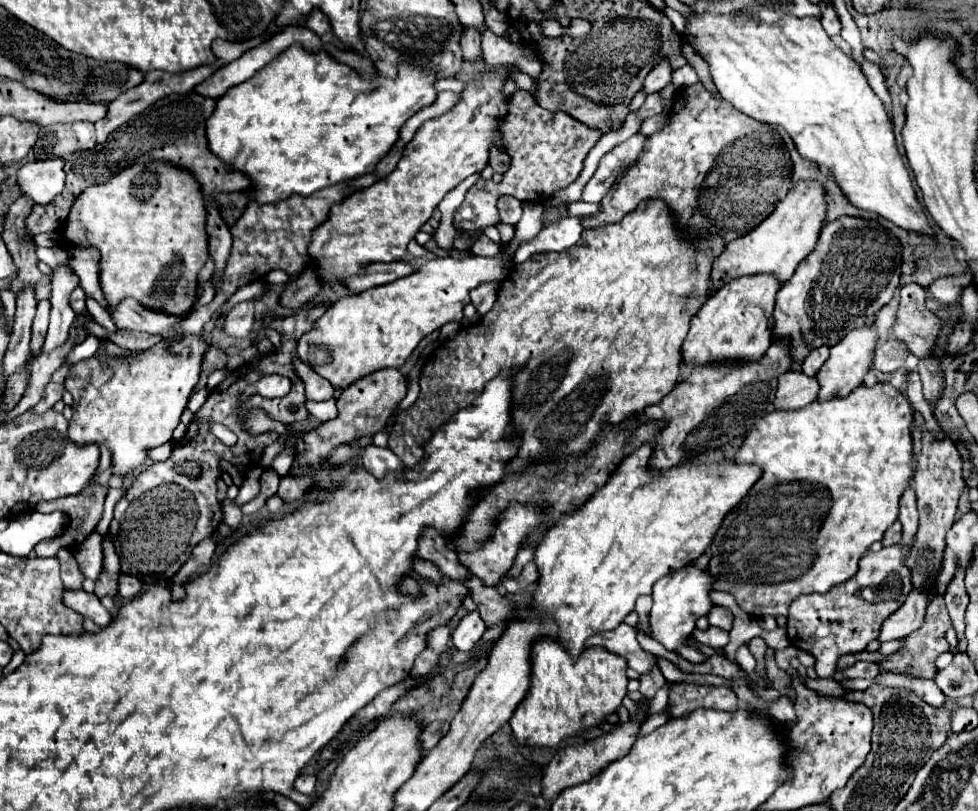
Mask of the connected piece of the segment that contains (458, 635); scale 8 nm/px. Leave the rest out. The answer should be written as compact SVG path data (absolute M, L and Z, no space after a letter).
M472 611L466 617L462 617L458 627L454 629L452 643L460 651L470 651L474 647L474 643L484 635L484 631L486 631L486 623L478 615L478 611Z

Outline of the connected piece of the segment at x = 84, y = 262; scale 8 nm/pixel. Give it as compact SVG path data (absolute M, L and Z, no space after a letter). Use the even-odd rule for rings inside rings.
M72 249L70 265L80 277L80 287L86 291L86 295L94 297L104 307L106 299L102 297L102 289L98 283L98 253L94 249Z

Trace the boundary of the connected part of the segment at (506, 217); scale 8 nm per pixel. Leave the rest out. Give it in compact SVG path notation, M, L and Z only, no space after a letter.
M500 197L498 199L498 211L500 211L500 221L508 225L516 225L518 219L522 217L522 201L514 197Z

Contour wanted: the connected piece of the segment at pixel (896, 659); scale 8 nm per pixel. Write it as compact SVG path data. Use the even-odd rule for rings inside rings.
M934 593L930 597L930 603L928 603L928 609L926 609L926 617L924 617L924 623L918 631L910 633L904 641L902 641L902 649L892 655L890 659L886 661L880 661L878 667L880 667L880 675L884 673L896 673L896 675L906 675L906 677L914 677L914 679L934 679L938 669L936 669L936 659L942 651L950 651L950 643L946 641L944 633L952 627L952 621L950 621L950 615L946 611L946 605L944 605L944 597L940 593Z

